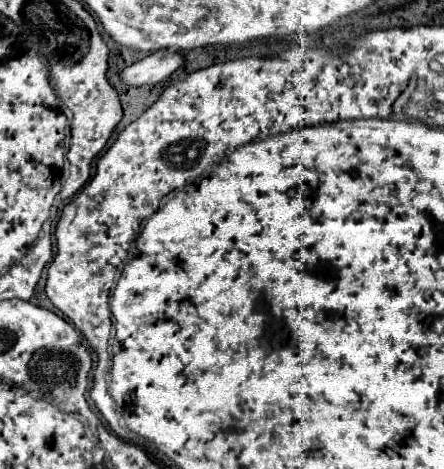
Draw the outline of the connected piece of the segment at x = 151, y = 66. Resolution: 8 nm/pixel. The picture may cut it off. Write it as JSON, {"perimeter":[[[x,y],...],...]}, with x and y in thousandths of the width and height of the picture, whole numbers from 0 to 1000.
{"perimeter":[[[351,109],[320,130],[284,143],[275,151],[275,168],[288,181],[315,186],[315,181],[342,181],[378,168],[396,147],[414,139],[414,122],[396,109]]]}

